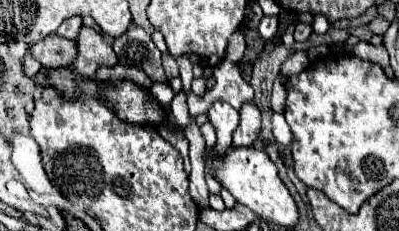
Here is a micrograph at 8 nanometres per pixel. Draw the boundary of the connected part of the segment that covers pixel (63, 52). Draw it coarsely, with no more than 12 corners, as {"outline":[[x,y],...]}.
{"outline":[[55,34],[29,50],[45,68],[77,58],[77,42]]}

